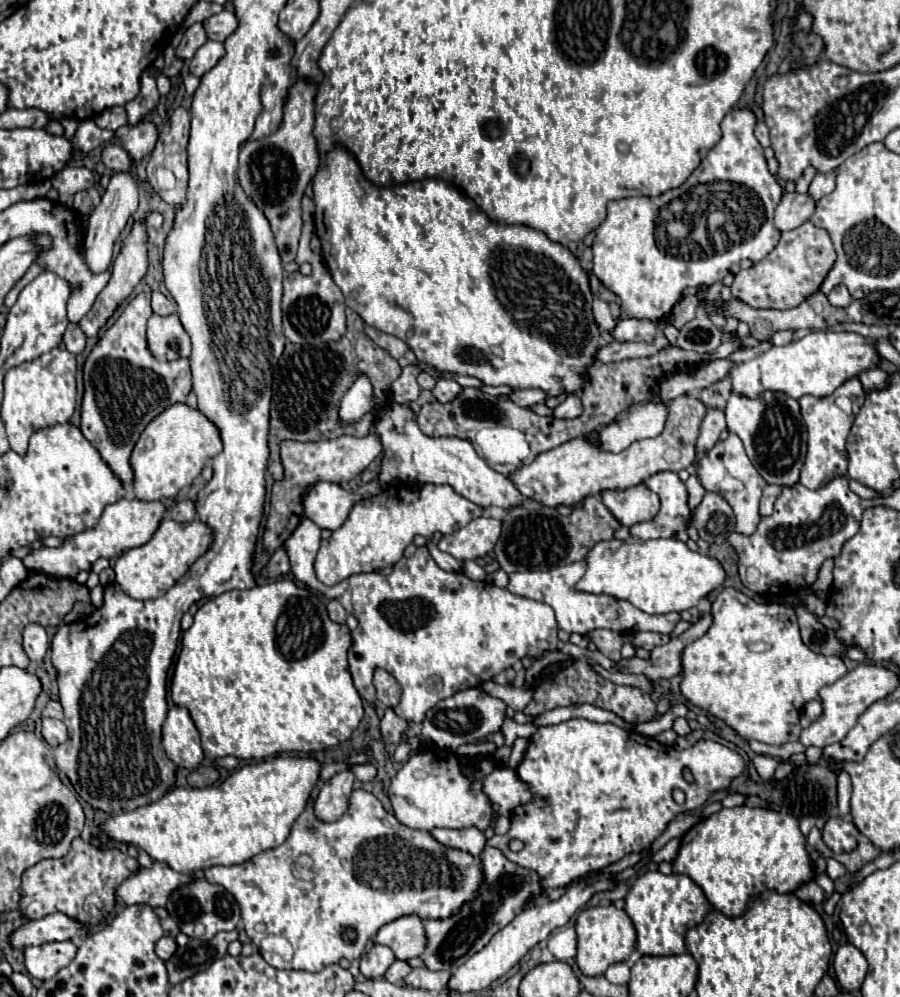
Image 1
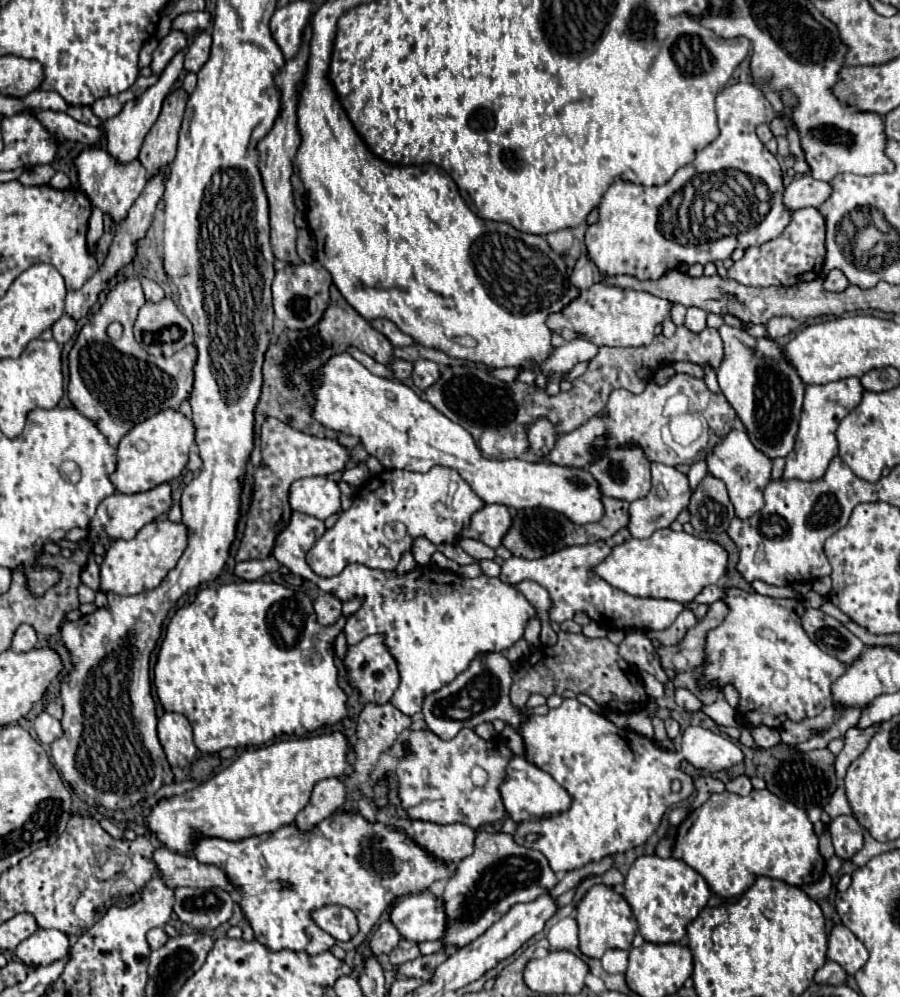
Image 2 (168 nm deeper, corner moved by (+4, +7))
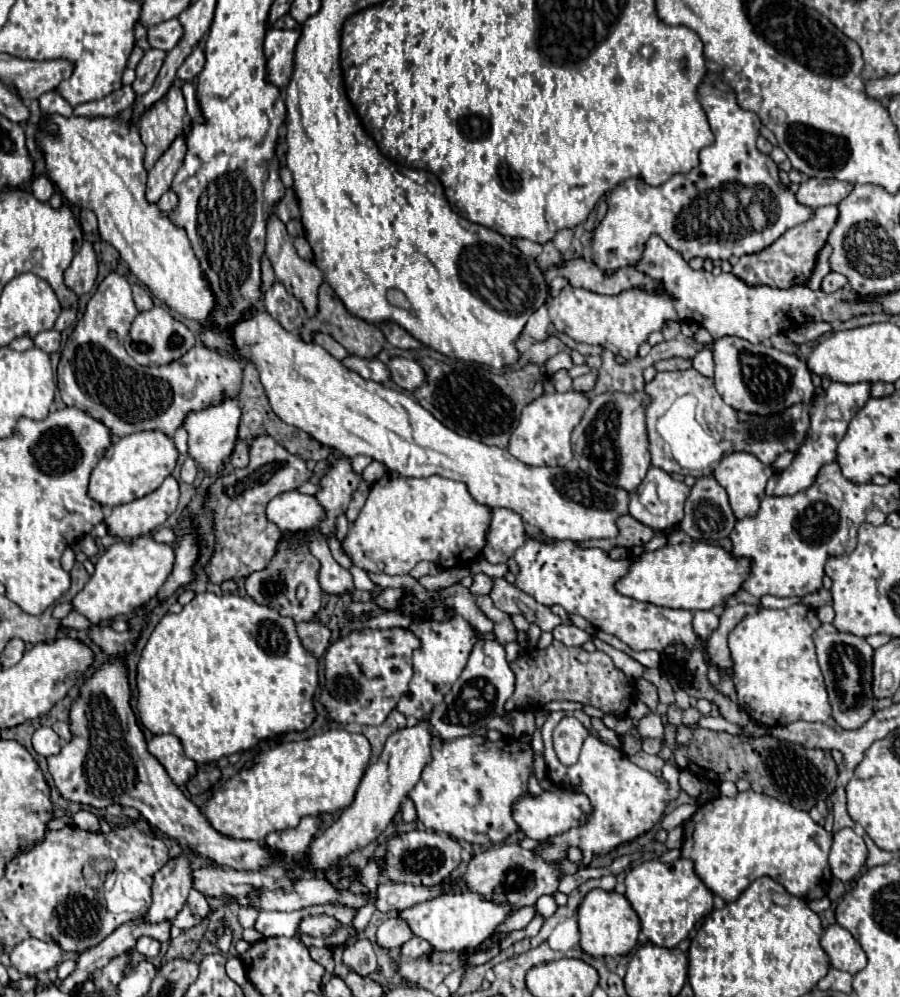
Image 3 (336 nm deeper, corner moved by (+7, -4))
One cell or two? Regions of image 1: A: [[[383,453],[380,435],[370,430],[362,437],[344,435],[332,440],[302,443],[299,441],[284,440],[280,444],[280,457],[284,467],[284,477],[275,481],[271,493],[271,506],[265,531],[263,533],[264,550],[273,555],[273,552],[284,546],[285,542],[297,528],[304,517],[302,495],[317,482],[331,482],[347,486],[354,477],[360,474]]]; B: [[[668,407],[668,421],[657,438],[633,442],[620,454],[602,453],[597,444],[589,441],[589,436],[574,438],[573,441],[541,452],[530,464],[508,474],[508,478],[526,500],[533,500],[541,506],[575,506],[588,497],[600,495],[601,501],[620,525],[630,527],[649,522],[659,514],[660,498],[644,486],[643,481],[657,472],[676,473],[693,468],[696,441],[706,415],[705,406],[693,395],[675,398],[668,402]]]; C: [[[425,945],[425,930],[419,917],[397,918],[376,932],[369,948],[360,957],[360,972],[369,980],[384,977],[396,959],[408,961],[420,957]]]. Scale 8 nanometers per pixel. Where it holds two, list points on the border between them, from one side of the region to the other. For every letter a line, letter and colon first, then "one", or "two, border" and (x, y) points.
A: one
B: two, border (641, 484), (637, 483), (626, 489), (612, 489), (599, 494)
C: two, border (370, 944), (385, 945), (392, 952), (395, 959)

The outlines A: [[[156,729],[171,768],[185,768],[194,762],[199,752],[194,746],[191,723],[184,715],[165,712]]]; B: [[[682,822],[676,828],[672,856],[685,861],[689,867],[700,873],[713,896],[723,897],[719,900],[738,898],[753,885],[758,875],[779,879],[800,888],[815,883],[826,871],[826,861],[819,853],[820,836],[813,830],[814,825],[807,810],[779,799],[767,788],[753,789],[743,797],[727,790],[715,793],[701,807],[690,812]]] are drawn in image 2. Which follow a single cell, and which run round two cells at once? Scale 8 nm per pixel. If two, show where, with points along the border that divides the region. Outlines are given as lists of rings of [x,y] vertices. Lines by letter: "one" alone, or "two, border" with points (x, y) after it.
A: one
B: one

